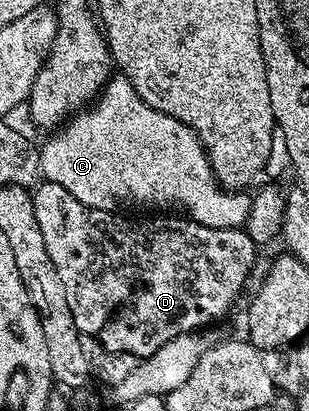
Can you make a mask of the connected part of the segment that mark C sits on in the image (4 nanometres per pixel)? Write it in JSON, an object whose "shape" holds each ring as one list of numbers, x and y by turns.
{"shape":[[123,77,110,78,92,105,76,112,60,130,50,135,53,136,45,144,42,142,39,147,42,176,50,183,63,185,63,189,67,189,67,193,71,193,71,197,75,197,75,201,83,201,83,205,87,205,91,209,117,211,118,209,129,209,125,207,157,206,157,209,164,209,169,213,184,213,188,218,194,219,199,225,244,228,245,218,249,215,250,196,248,194,245,196,245,193,230,193,226,188,222,187,215,176,213,176,213,170,209,164,209,156,205,153,205,146,197,140,196,133,187,125,183,125,183,121,179,121,175,117,171,117,167,113,147,105,147,101,143,101,143,97,139,97,139,93,133,88,131,81,127,81]]}

